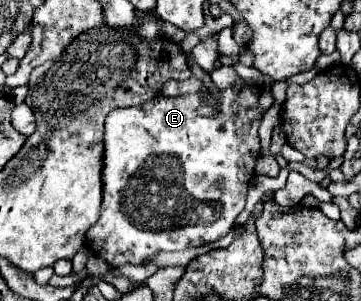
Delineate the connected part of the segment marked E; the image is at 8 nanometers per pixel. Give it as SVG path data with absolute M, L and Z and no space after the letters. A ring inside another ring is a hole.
M237 79L231 86L220 90L221 98L217 113L211 117L205 117L197 114L198 106L203 104L204 94L200 91L195 95L183 95L183 97L159 97L159 99L151 99L139 107L127 107L127 109L115 109L107 115L105 119L105 167L103 167L103 205L101 205L101 217L95 223L95 227L91 227L87 231L87 245L95 255L101 255L107 259L107 263L111 267L119 267L123 263L131 263L131 265L149 265L159 253L163 251L179 251L185 247L199 247L199 245L209 245L219 241L223 235L229 233L229 229L233 227L235 217L243 211L245 207L245 199L247 199L247 189L249 189L249 181L253 177L253 169L255 169L255 161L261 153L259 149L259 135L257 129L261 125L261 111L259 111L259 95L261 95L261 87L259 83L255 83L253 79ZM201 203L209 205L211 211L201 211Z

